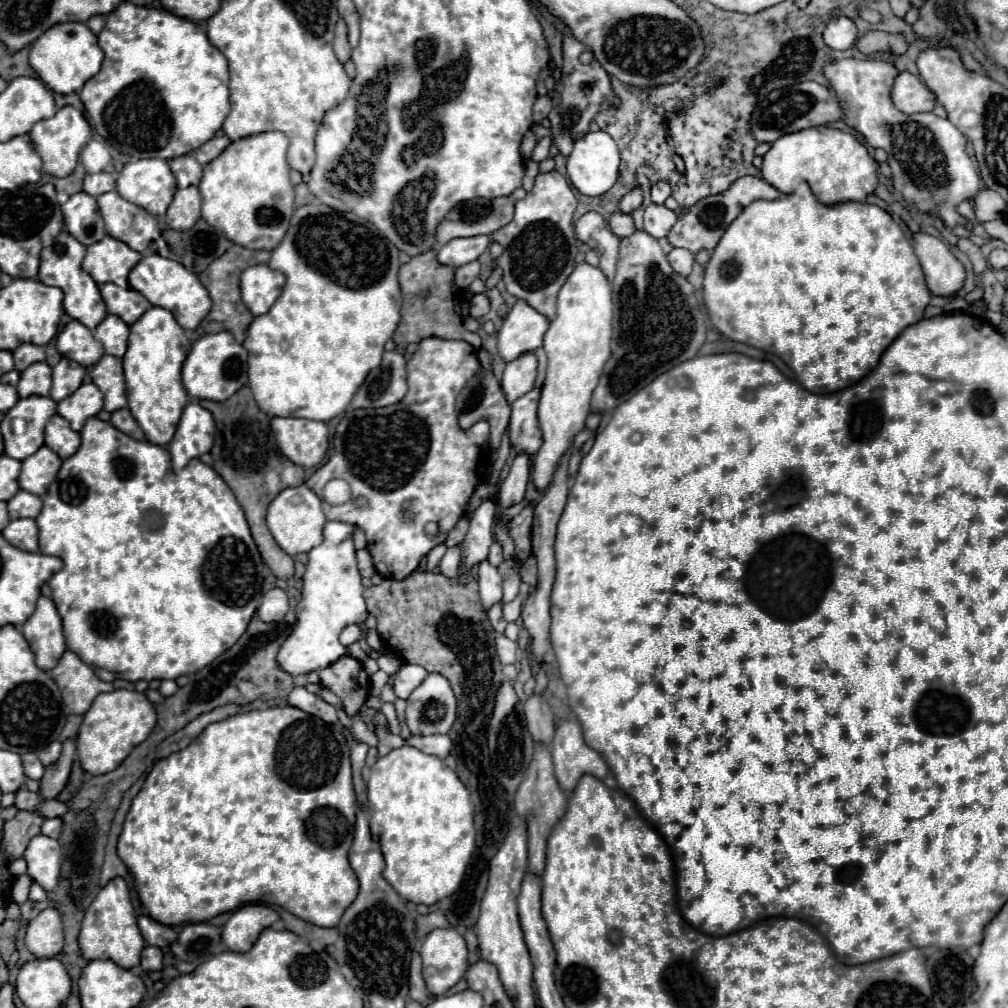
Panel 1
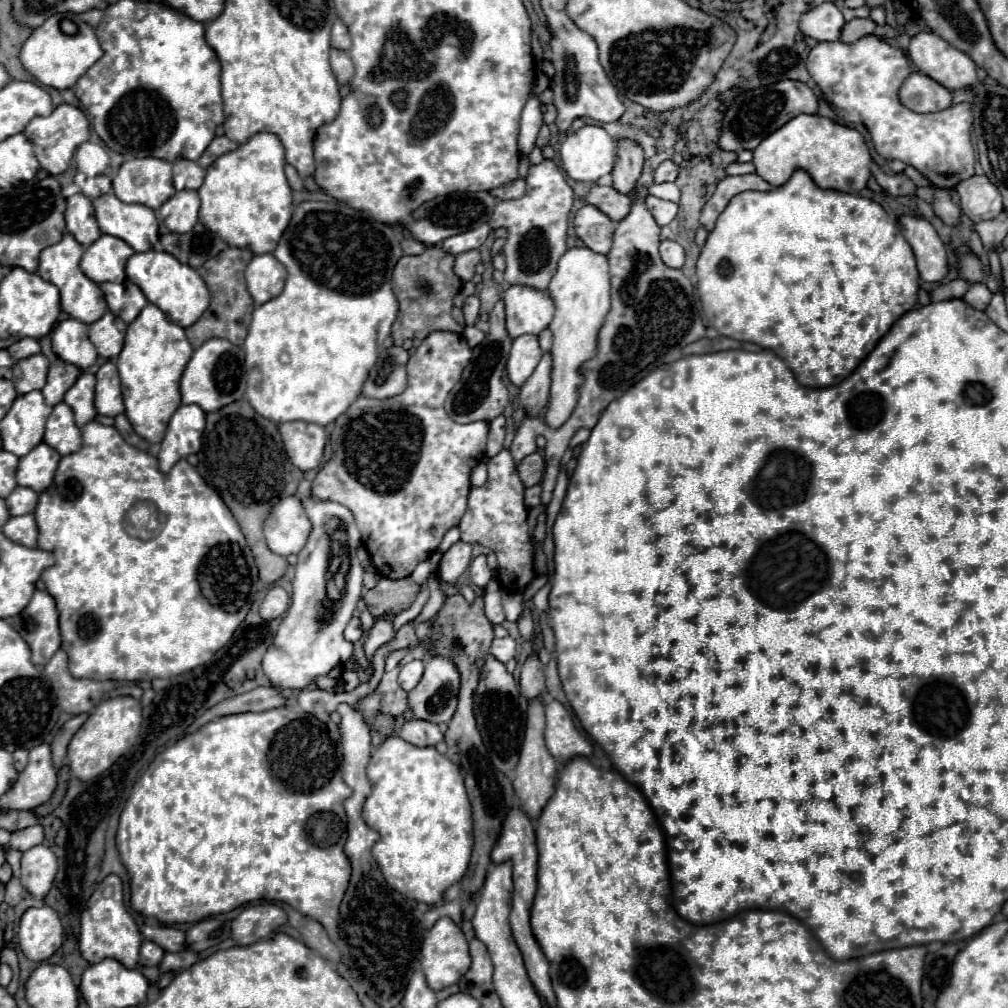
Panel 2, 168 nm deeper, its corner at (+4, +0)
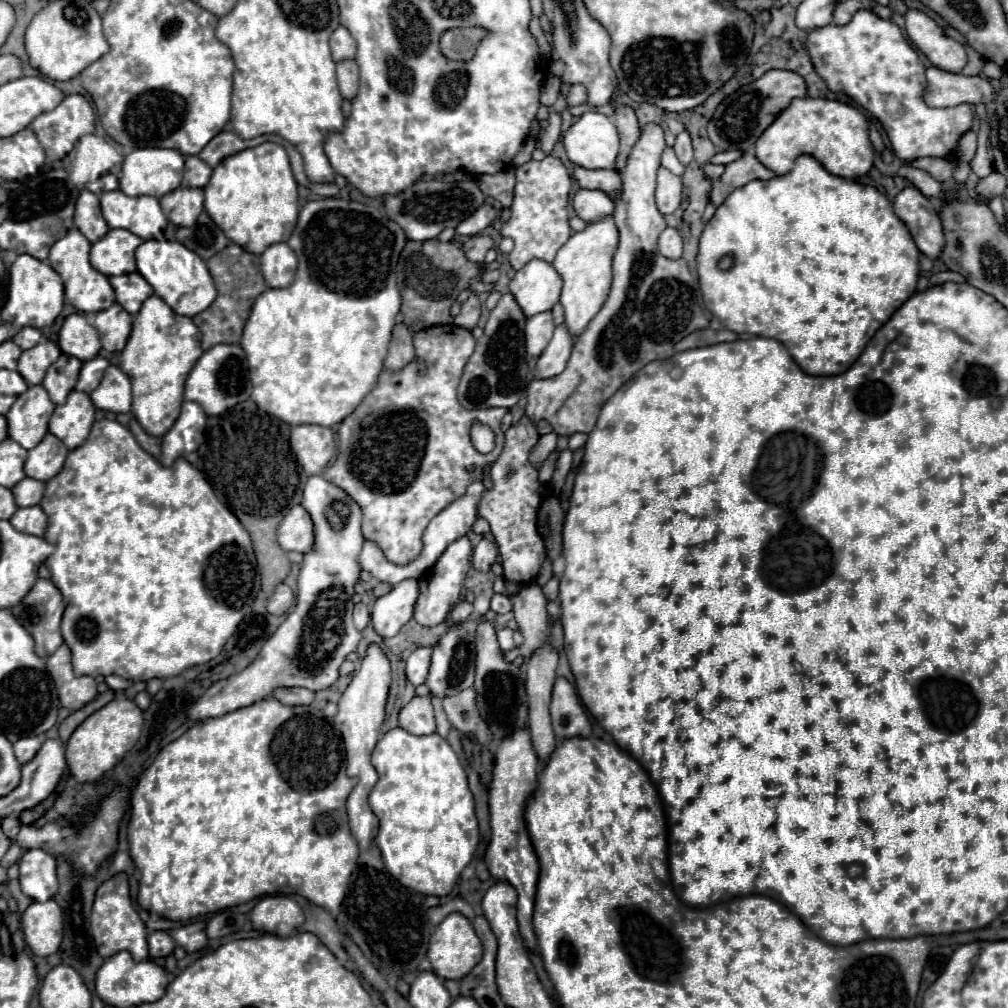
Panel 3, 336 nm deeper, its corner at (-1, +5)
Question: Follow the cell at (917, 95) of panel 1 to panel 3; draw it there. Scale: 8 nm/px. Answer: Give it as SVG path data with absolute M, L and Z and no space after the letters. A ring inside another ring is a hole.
M934 66L926 70L924 102L932 108L958 106L962 102L978 104L978 102L988 102L994 98L996 98L994 88L990 86L988 80L980 76L952 74Z

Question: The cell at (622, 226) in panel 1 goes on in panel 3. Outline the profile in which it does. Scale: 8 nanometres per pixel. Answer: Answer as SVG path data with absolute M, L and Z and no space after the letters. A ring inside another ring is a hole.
M576 168L574 170L574 178L578 180L580 188L602 190L604 194L620 196L622 178L620 178L620 172L616 172L616 170L586 170L586 168Z

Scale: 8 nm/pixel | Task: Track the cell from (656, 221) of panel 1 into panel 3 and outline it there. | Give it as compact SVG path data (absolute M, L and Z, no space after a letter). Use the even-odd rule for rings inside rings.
M658 170L658 186L656 186L656 204L662 214L672 214L682 202L682 180L668 170Z

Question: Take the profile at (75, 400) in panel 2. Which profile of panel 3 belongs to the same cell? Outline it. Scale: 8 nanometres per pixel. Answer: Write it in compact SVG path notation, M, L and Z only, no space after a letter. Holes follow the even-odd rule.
M96 356L88 362L82 364L82 370L80 370L80 378L78 378L78 384L76 384L76 390L84 392L84 394L92 394L92 390L96 390L96 386L100 384L100 378L104 374L104 370L108 368L108 360L102 358L102 356Z

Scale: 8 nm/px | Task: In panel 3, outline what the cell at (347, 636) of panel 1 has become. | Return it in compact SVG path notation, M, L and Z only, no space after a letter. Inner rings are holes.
M360 602L360 604L356 604L354 606L354 626L358 628L358 630L364 630L366 626L368 626L368 622L370 622L370 612L368 612L368 608Z

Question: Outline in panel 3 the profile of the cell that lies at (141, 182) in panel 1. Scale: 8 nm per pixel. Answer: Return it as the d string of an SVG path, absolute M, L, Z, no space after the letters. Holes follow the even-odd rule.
M138 148L124 158L120 172L120 190L128 196L154 196L162 198L164 194L180 186L184 172L184 156L178 150L166 148Z

